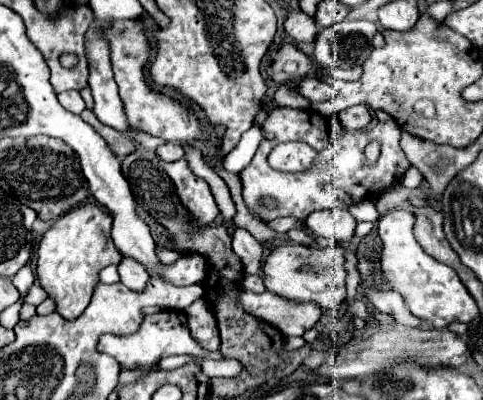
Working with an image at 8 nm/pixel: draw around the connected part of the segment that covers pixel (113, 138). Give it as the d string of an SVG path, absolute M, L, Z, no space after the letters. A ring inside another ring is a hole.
M99 123L99 127L101 127L101 129L97 129L97 133L101 133L101 137L107 141L109 149L113 149L113 153L115 153L119 159L123 159L129 151L135 151L135 147L131 147L131 141L127 143L127 139L125 139L119 131L115 131L115 129L111 129L111 127L105 127L105 125L101 125L101 123Z

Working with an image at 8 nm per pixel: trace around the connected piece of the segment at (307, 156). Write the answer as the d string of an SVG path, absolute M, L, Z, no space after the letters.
M281 143L269 155L269 165L277 171L305 171L313 165L317 151L305 143Z

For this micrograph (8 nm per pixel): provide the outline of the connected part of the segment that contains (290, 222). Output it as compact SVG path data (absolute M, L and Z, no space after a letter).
M283 217L283 219L275 219L275 221L271 221L269 227L275 229L275 231L279 231L279 233L287 233L287 231L291 231L291 229L303 229L305 223L293 219L293 217Z

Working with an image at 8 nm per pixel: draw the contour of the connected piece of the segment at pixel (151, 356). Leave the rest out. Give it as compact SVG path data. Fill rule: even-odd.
M165 309L157 315L145 315L141 329L129 337L103 335L97 343L97 351L115 357L121 363L121 367L127 367L127 369L151 367L159 359L169 357L169 355L191 355L195 359L215 359L215 361L225 359L225 357L221 357L221 351L207 351L191 337L185 313L179 313L175 309Z

